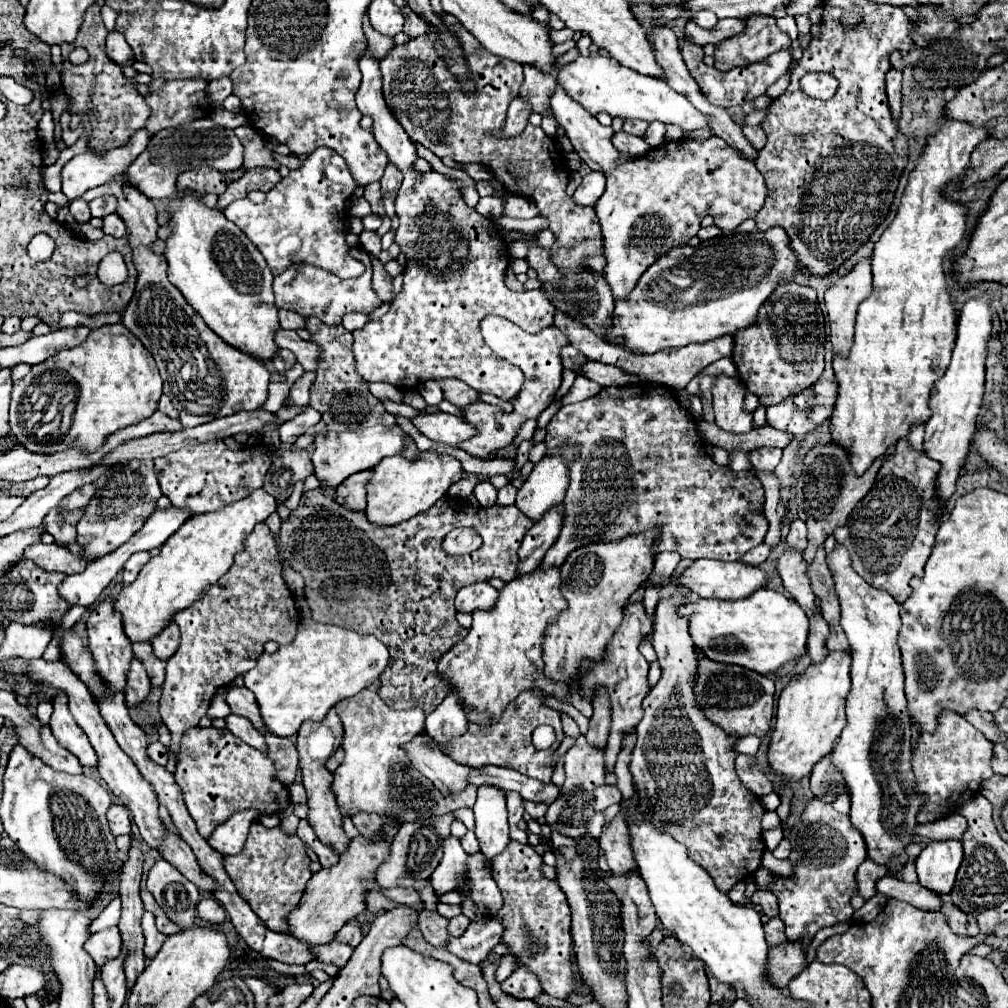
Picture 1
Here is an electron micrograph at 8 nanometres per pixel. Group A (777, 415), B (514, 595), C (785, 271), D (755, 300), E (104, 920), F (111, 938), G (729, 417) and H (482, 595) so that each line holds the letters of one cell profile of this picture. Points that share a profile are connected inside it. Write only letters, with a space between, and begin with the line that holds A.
A
B
C D
E
F
G
H

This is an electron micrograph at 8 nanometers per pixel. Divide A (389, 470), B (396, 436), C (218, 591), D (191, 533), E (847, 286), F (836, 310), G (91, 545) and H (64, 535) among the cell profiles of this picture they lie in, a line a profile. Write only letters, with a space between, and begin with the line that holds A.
A
B
C
D
E F
G
H

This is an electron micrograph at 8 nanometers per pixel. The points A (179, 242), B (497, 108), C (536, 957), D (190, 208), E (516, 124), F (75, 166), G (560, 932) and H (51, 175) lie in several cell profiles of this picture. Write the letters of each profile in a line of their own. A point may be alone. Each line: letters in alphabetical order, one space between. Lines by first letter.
A D
B
C G
E
F
H

